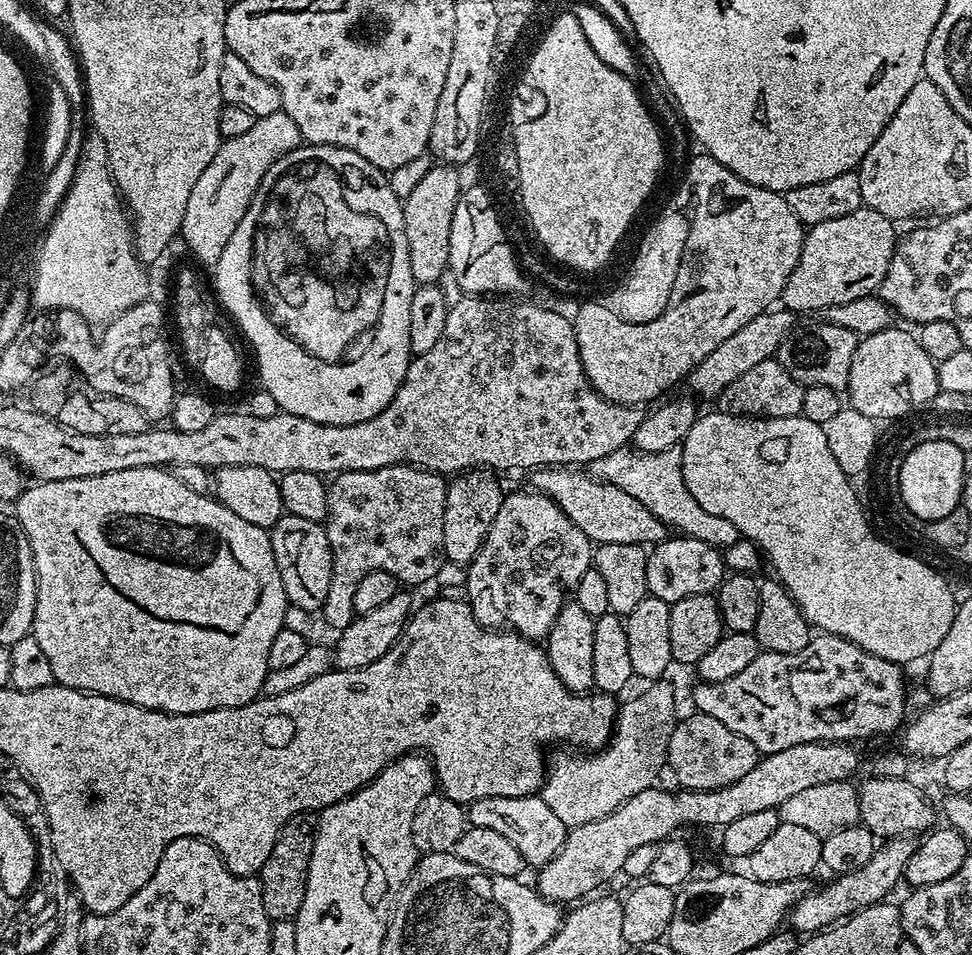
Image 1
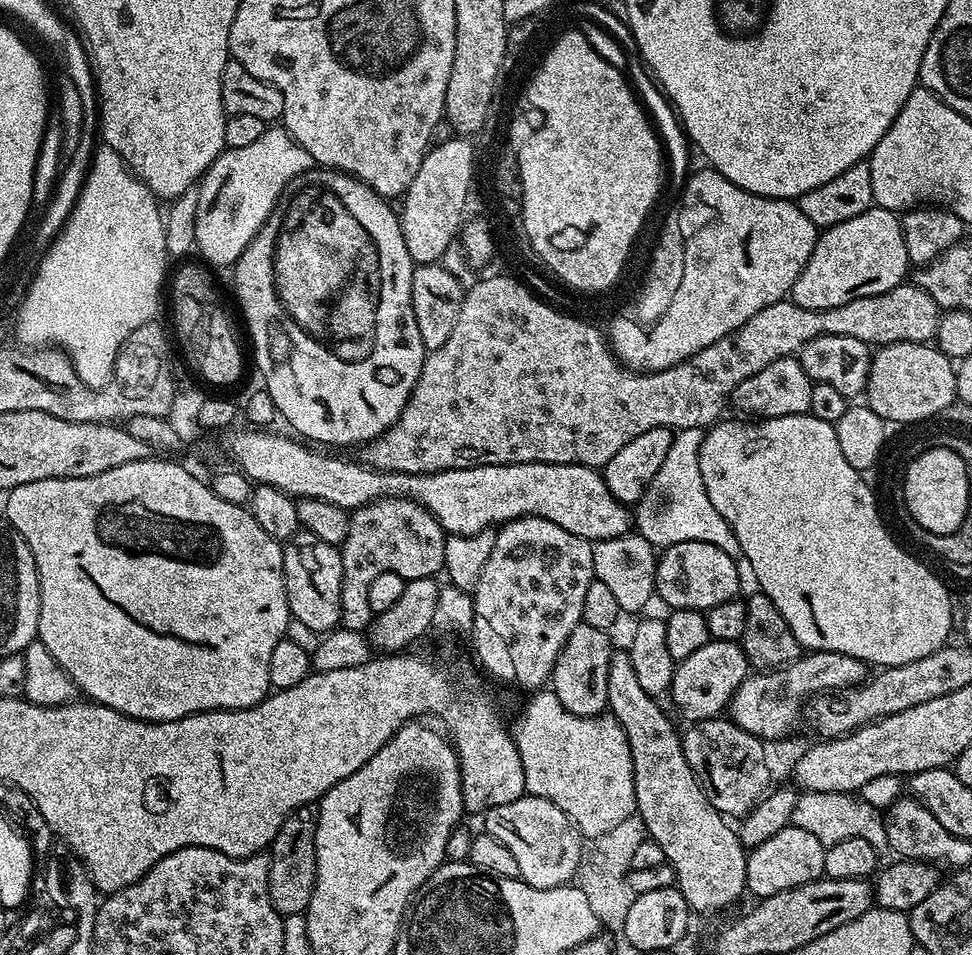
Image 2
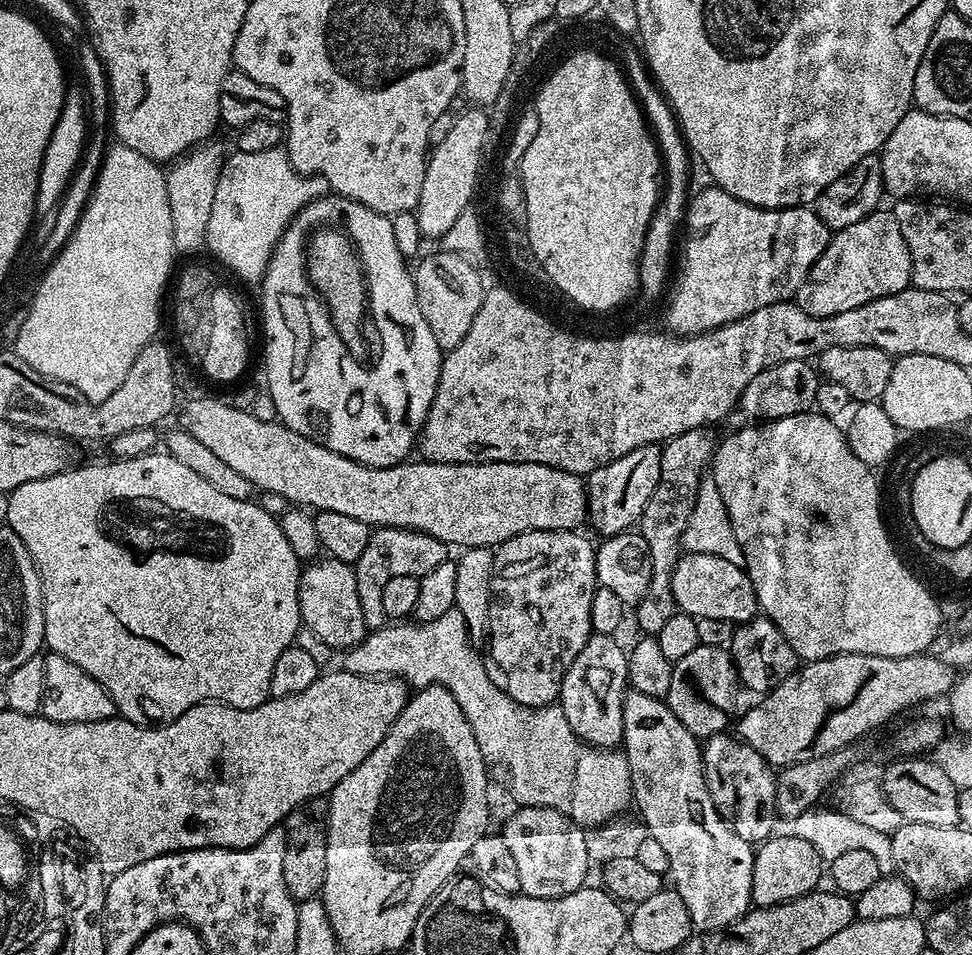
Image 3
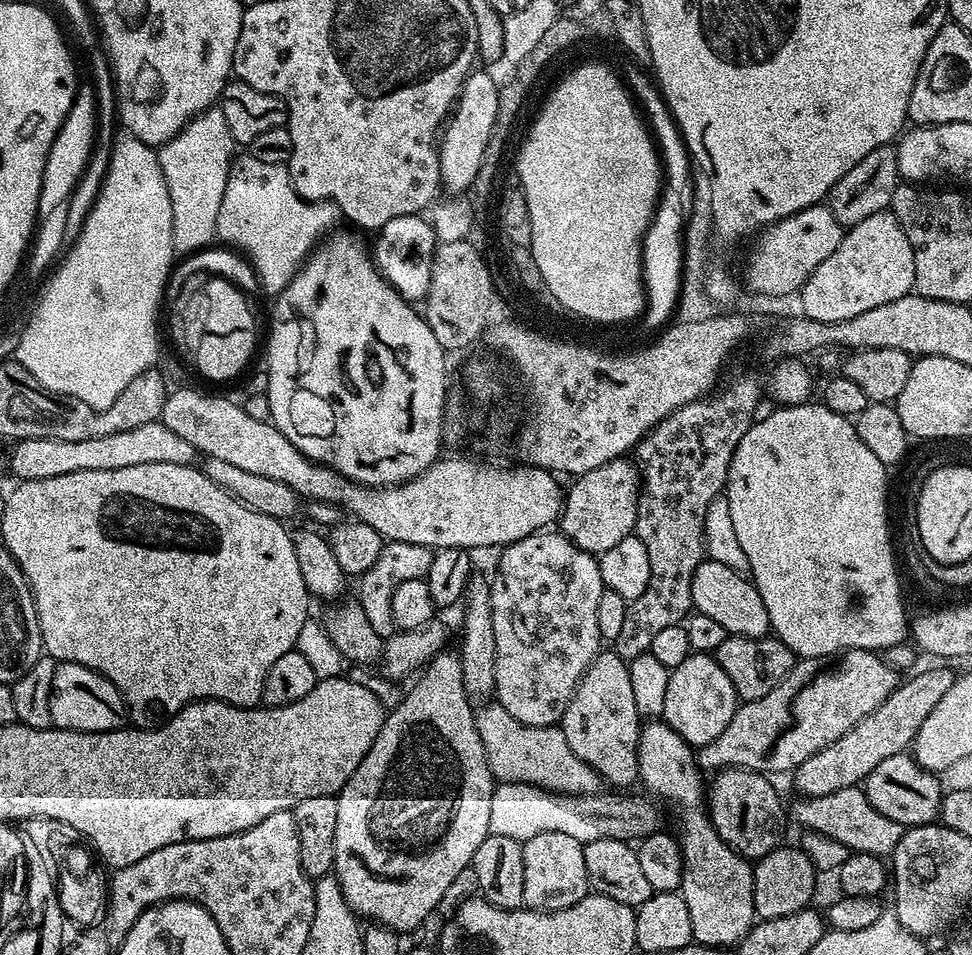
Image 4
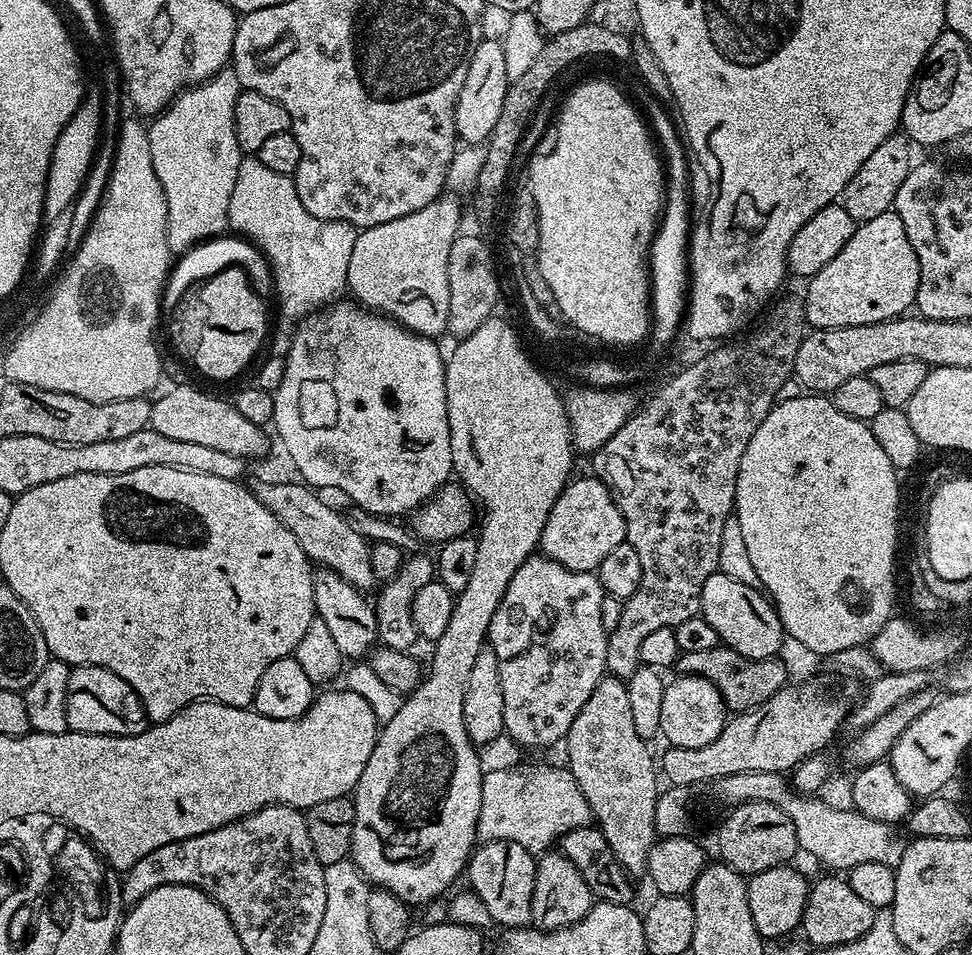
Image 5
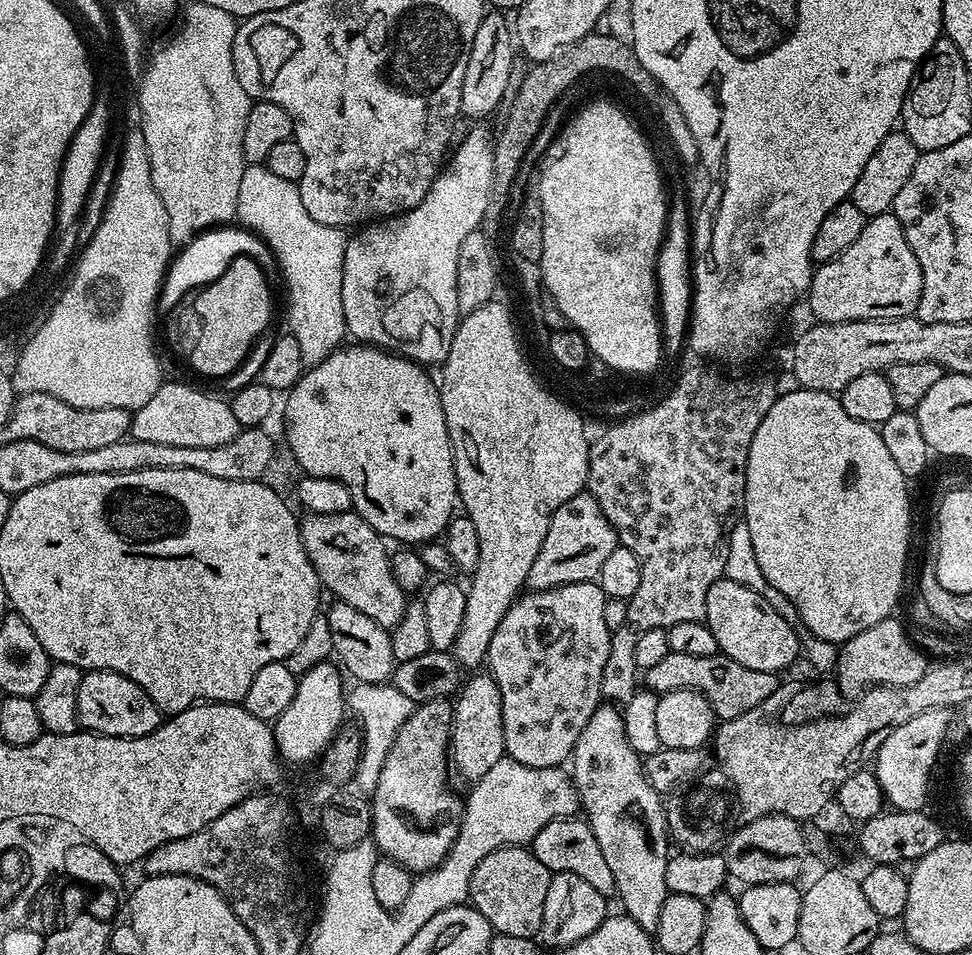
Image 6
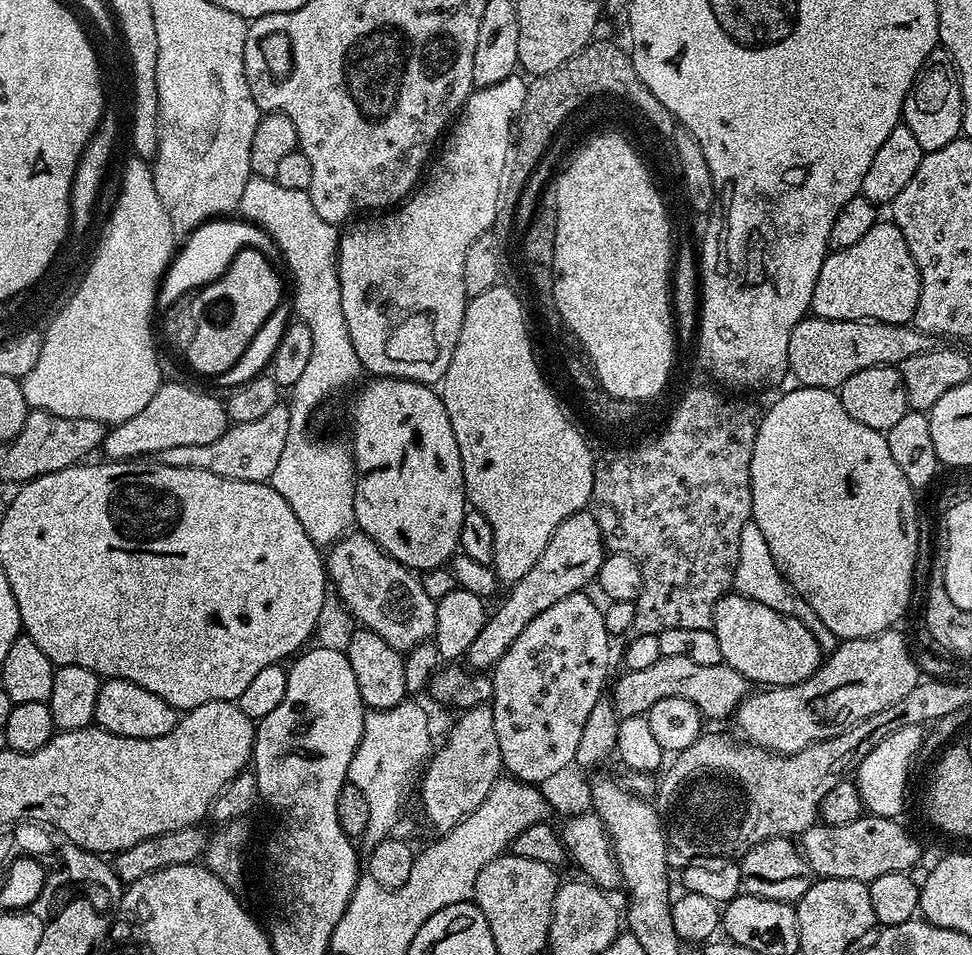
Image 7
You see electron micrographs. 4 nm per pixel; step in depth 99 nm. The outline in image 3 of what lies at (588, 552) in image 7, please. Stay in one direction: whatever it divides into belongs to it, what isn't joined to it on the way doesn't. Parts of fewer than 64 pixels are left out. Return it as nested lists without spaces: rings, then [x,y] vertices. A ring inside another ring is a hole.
[[[647,444],[638,446],[638,450],[630,450],[630,454],[622,454],[622,458],[611,460],[604,468],[589,472],[586,477],[588,493],[588,515],[594,527],[600,531],[601,537],[613,536],[619,532],[629,531],[644,513],[646,502],[650,502],[650,494],[660,481],[662,474],[661,445]]]

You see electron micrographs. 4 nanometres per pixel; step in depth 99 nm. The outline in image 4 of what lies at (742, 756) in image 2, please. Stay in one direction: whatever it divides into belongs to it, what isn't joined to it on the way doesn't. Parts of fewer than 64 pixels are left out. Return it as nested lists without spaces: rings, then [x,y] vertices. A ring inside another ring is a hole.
[[[729,768],[715,773],[710,784],[710,815],[716,833],[749,862],[761,860],[781,847],[784,836],[786,804],[780,801],[776,788],[763,772],[751,772],[749,768]]]

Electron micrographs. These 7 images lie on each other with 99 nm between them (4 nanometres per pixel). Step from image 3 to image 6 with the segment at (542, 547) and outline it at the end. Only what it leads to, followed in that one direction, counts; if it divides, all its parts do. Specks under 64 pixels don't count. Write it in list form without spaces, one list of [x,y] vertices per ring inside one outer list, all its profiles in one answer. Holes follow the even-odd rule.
[[[587,580],[547,588],[541,592],[525,591],[506,610],[506,618],[498,622],[486,661],[487,671],[498,682],[502,694],[502,726],[507,759],[522,762],[522,766],[558,768],[571,757],[590,714],[602,703],[602,669],[606,654],[610,654],[612,632],[606,626],[604,591],[599,583]]]

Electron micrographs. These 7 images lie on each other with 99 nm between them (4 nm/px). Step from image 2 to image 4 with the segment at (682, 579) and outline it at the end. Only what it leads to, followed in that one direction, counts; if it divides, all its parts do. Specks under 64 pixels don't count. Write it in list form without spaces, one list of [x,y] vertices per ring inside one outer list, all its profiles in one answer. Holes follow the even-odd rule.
[[[705,558],[694,570],[692,583],[693,609],[720,625],[733,636],[767,636],[770,632],[766,602],[762,602],[762,594],[758,594],[755,584],[747,575],[730,570],[730,566],[722,566],[722,562],[714,562]]]

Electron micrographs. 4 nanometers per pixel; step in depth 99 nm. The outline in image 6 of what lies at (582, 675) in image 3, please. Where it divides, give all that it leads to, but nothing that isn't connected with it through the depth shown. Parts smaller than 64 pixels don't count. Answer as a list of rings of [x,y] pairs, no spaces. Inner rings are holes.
[[[604,702],[594,710],[594,714],[590,714],[590,722],[586,722],[582,734],[578,734],[578,742],[570,757],[571,764],[570,779],[576,785],[579,807],[582,812],[584,808],[583,815],[594,830],[594,838],[598,838],[598,846],[602,846],[602,854],[614,873],[616,896],[624,907],[621,909],[649,934],[655,933],[658,914],[662,914],[662,902],[670,894],[666,886],[666,866],[670,855],[668,823],[664,817],[661,793],[650,786],[644,773],[643,759],[634,746],[630,746],[630,738],[626,738],[626,726],[619,707]]]

